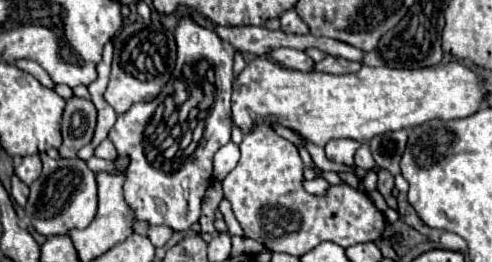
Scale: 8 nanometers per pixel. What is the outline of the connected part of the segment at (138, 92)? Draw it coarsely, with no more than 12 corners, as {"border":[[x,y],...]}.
{"border":[[122,26],[106,102],[154,100],[176,64],[174,34]]}

